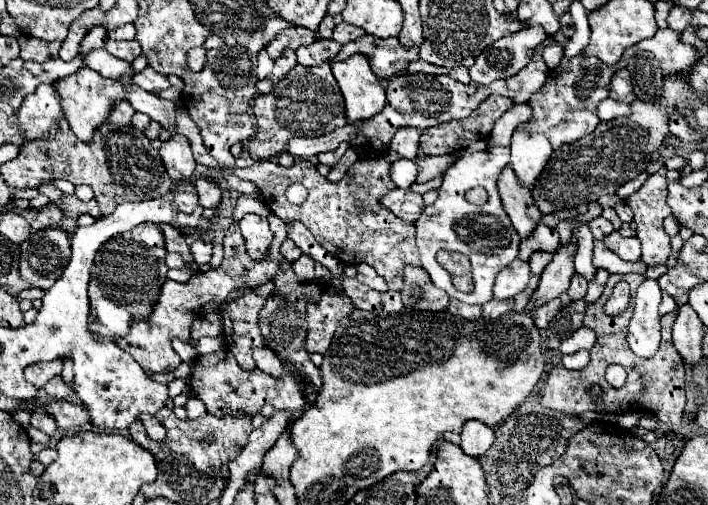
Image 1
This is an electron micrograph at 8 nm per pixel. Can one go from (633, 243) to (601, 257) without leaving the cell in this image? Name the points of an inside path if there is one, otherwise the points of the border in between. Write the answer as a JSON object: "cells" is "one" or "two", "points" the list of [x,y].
{"cells":"two","points":[[604,241],[605,246],[611,252],[617,254],[621,260],[626,260],[627,262],[638,262],[641,260]]}

